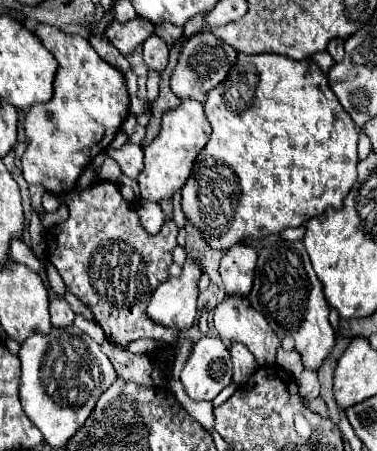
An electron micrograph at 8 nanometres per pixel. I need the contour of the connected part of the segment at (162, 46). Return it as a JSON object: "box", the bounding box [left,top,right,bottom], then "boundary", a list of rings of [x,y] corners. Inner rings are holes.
{"box":[143,35,169,71],"boundary":[[[155,35],[149,37],[143,43],[143,59],[149,65],[149,69],[163,71],[165,65],[167,65],[167,59],[169,59],[169,47],[167,47],[167,43],[161,37],[155,37]]]}

